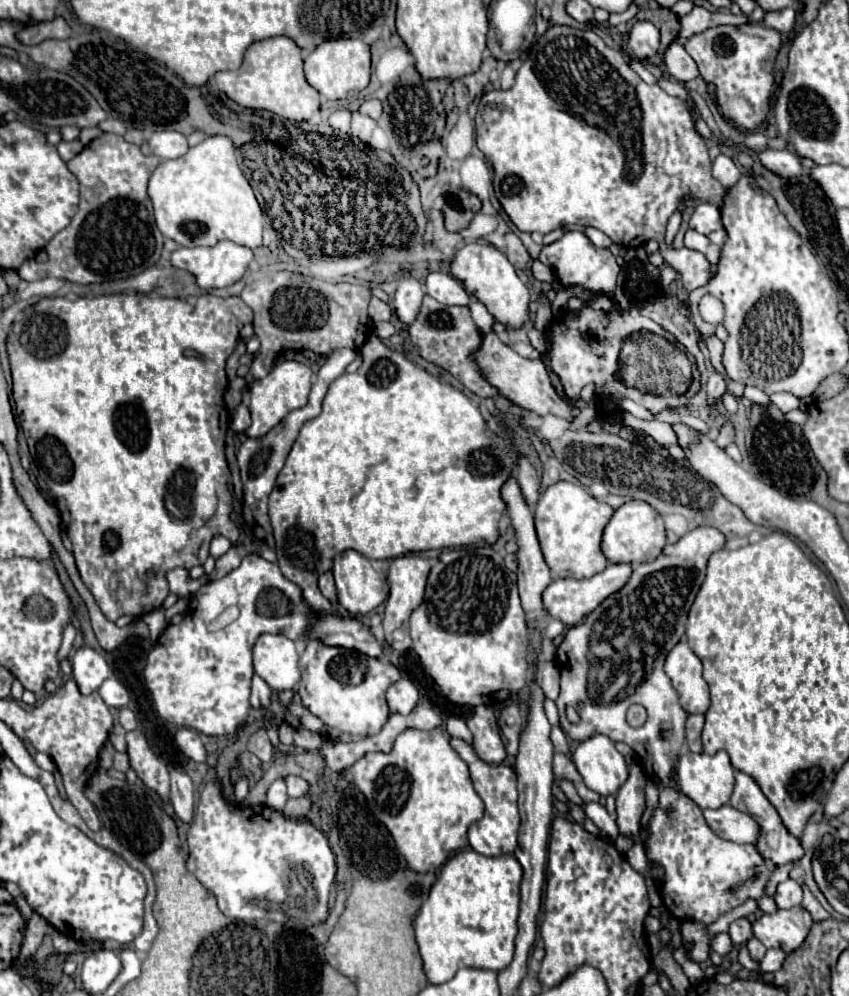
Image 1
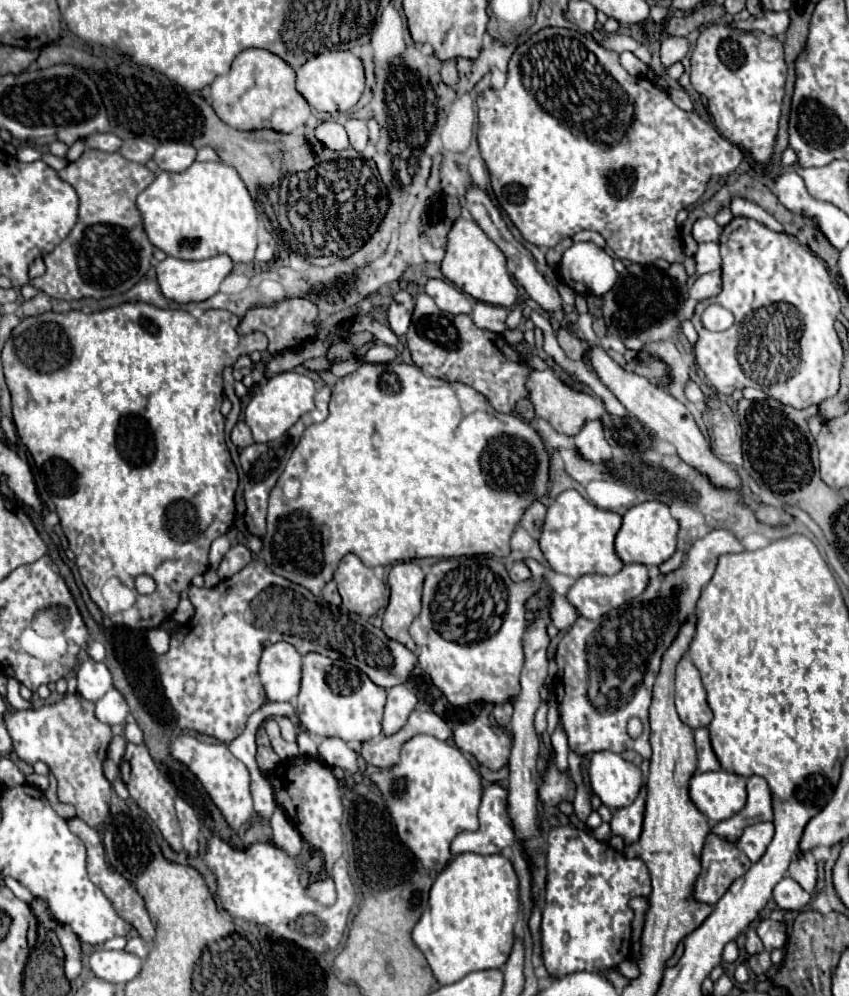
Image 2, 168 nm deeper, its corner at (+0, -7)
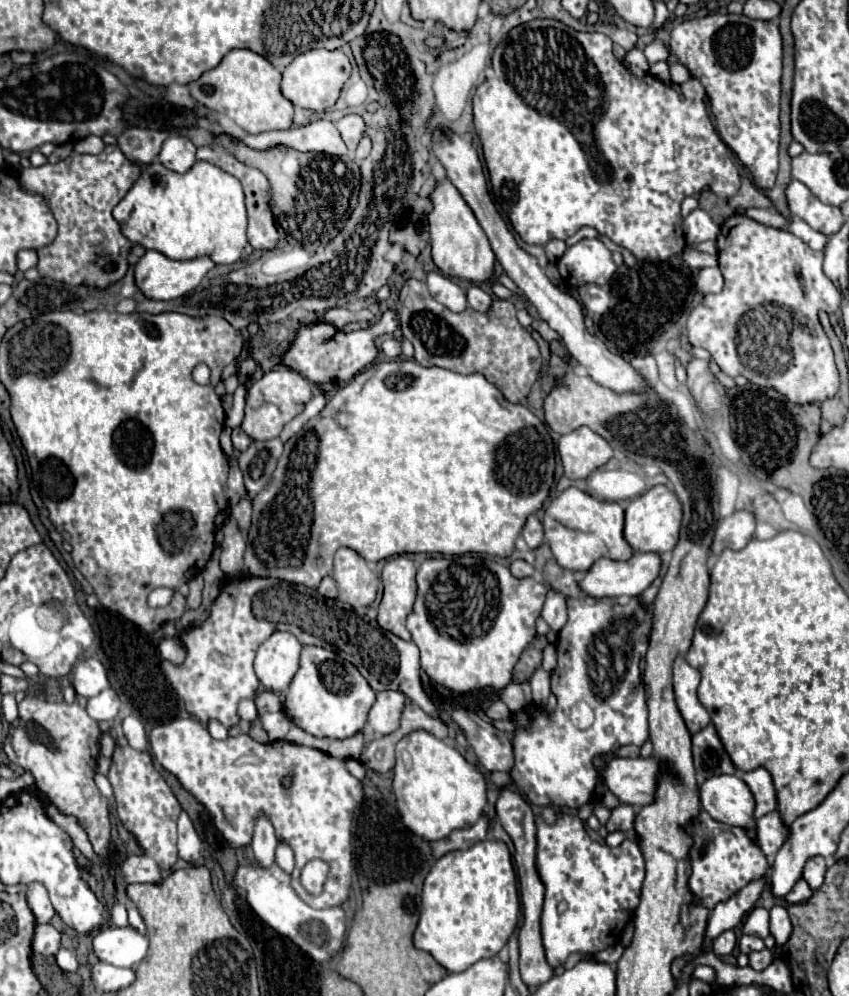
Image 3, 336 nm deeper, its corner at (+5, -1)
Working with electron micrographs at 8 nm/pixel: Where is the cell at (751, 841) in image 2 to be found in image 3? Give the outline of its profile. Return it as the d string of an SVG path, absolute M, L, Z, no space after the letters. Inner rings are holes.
M772 811L760 819L756 819L754 827L754 843L762 849L766 859L772 859L776 851L782 847L784 839L788 835L788 827L782 825L778 811Z

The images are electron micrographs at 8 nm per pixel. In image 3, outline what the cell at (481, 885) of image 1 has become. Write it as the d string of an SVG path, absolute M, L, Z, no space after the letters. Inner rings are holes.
M482 841L466 851L450 851L424 879L422 911L414 945L430 953L448 973L464 971L480 959L494 957L512 935L520 915L516 873L502 841Z

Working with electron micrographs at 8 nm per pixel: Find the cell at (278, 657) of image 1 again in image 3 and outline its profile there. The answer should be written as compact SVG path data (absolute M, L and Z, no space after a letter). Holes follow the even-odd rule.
M276 631L260 647L254 659L254 671L260 683L274 693L286 693L298 671L302 645L290 633Z

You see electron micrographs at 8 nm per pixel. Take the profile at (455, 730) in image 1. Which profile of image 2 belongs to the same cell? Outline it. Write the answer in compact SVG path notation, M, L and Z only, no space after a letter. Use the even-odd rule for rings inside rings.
M483 766L478 767L478 772L485 781L489 781L489 783L503 783L505 779L507 779L507 775L509 775L509 771L507 771L507 767L503 767L501 771L491 771Z

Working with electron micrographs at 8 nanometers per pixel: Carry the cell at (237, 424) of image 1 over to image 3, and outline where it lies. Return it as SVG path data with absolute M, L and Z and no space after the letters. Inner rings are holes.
M242 427L232 429L232 445L234 445L236 451L244 451L244 449L250 445L250 441L252 441L252 439L242 431Z

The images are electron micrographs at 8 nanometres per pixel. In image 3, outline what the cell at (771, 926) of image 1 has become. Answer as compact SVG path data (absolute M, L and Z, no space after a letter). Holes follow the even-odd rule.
M756 907L754 911L748 913L746 921L744 921L744 929L746 935L758 935L760 939L766 939L770 935L768 929L768 911L764 907Z

